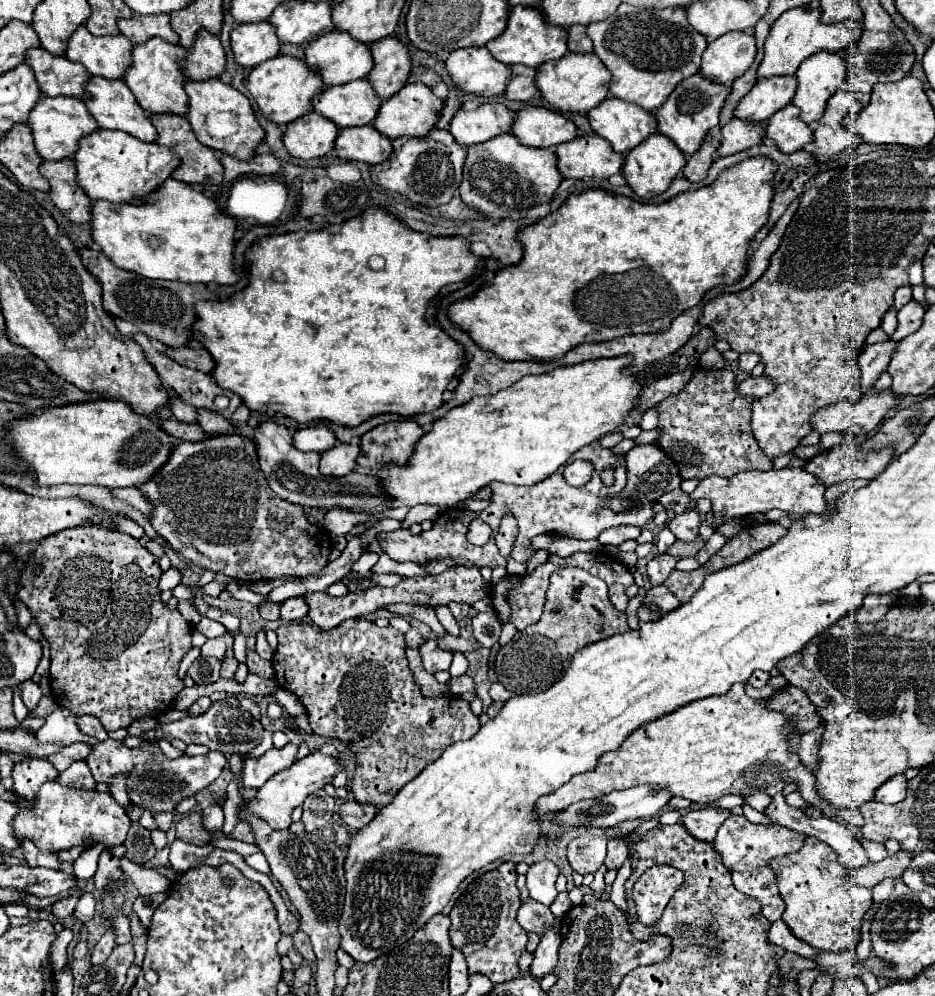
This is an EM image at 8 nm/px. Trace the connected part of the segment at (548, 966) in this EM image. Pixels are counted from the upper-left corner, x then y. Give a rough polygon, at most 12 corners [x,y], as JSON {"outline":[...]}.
{"outline":[[544,932],[528,974],[542,980],[556,968],[560,934]]}

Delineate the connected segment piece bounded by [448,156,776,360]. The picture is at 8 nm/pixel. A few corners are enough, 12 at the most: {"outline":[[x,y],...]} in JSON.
{"outline":[[776,164],[572,192],[454,302],[508,360],[668,330],[746,274]]}

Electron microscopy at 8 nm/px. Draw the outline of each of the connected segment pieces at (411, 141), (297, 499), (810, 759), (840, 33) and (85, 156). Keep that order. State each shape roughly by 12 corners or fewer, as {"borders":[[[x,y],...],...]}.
{"borders":[[[448,130],[396,138],[372,180],[412,204],[450,202],[466,148]],[[262,422],[254,444],[270,488],[300,506],[388,510],[380,482],[324,478],[320,454]],[[824,724],[802,736],[798,756],[808,770],[816,764]],[[820,8],[786,10],[772,26],[758,78],[796,74],[816,52],[840,52],[860,20],[820,22]],[[124,132],[80,140],[78,184],[92,202],[142,204],[180,166]]]}

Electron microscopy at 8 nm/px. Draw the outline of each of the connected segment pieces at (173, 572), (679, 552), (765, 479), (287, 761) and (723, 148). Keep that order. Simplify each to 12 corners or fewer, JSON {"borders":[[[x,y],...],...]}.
{"borders":[[[172,566],[160,578],[160,590],[180,584],[182,572]],[[702,538],[696,542],[674,542],[668,554],[676,558],[696,556],[702,546]],[[804,468],[708,476],[712,528],[784,510],[824,514],[824,486]],[[294,744],[246,758],[242,782],[260,788],[294,764]],[[732,118],[716,154],[730,156],[762,142],[764,122]]]}

